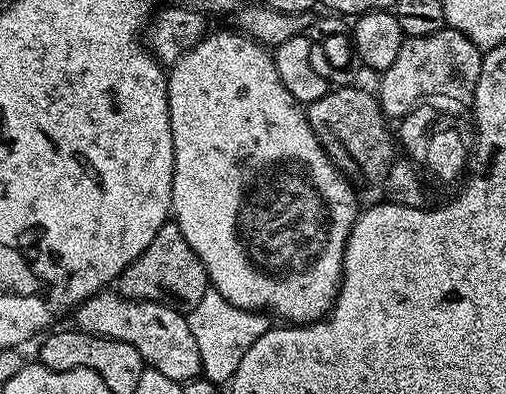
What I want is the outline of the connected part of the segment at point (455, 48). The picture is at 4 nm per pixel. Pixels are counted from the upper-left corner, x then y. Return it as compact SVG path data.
M443 29L435 35L415 35L407 38L396 56L396 61L392 61L392 65L388 65L388 69L381 72L379 79L382 80L379 81L378 87L376 86L378 104L394 121L401 120L403 115L419 106L423 102L422 95L439 95L442 99L455 99L456 102L466 105L473 104L482 57L483 52L468 36L453 29Z

